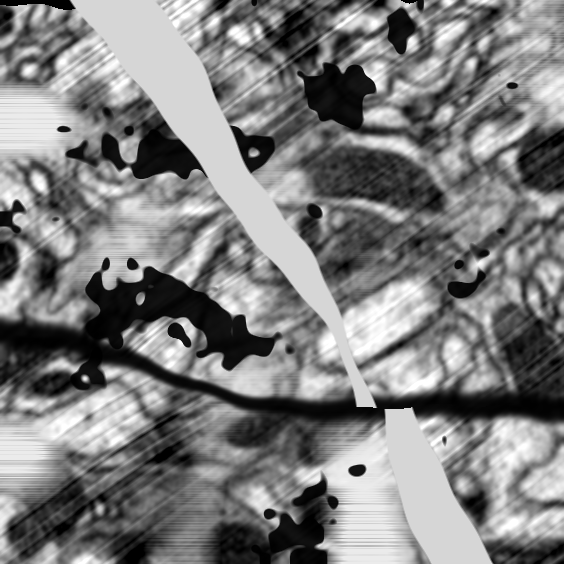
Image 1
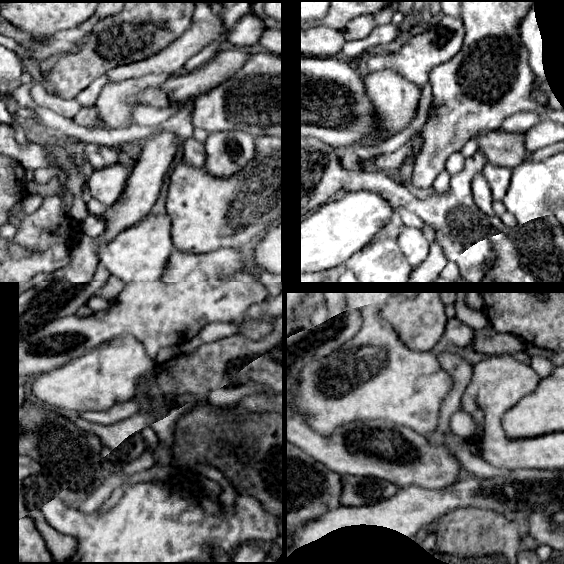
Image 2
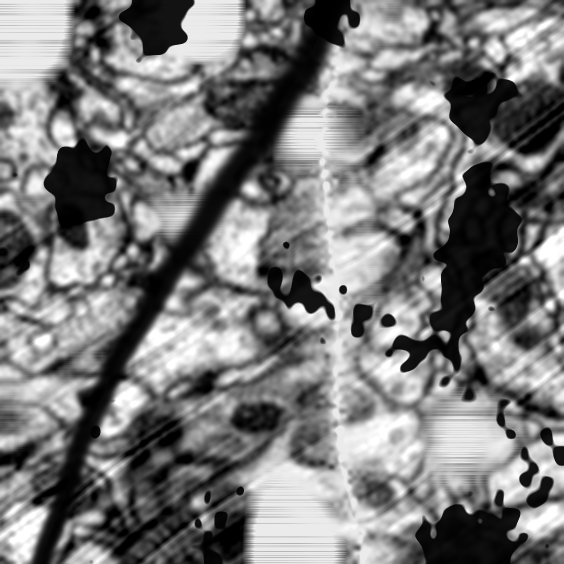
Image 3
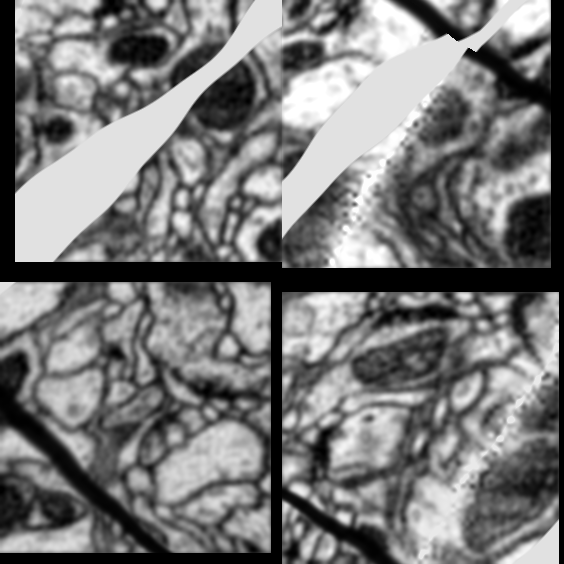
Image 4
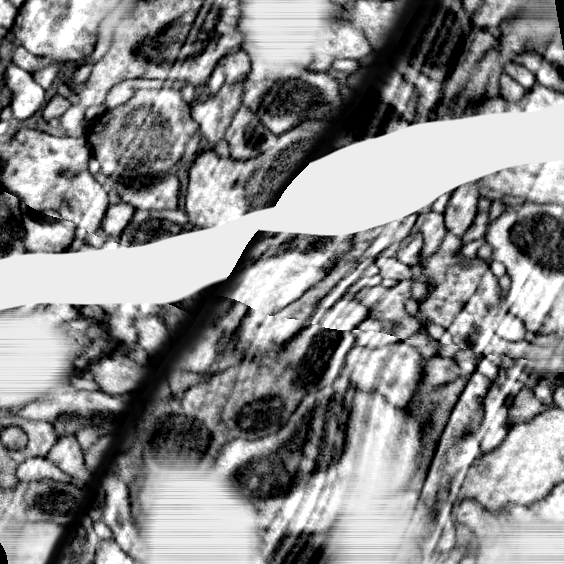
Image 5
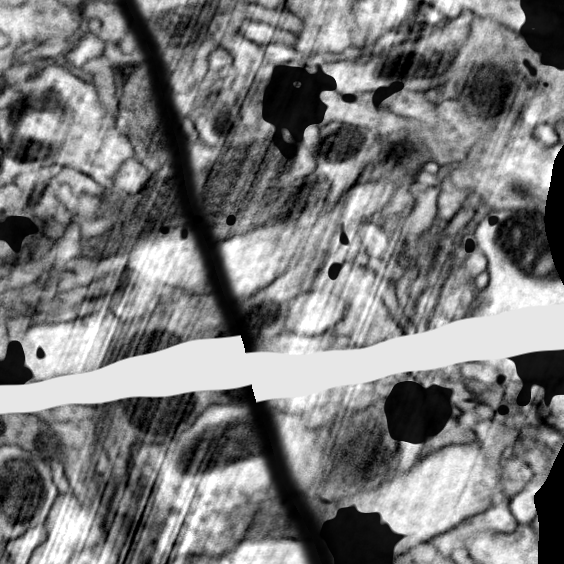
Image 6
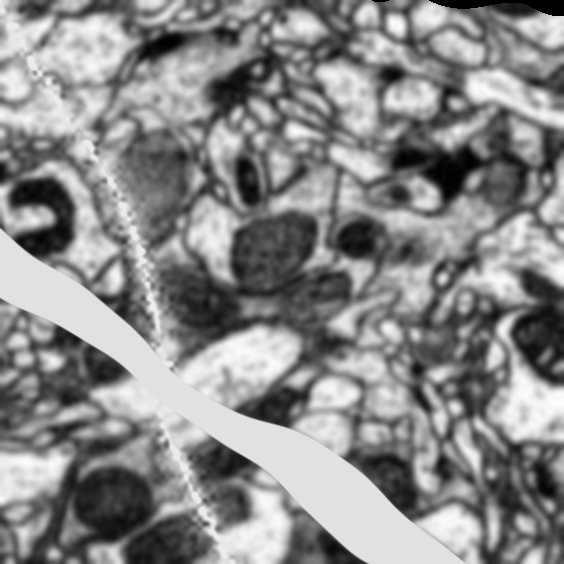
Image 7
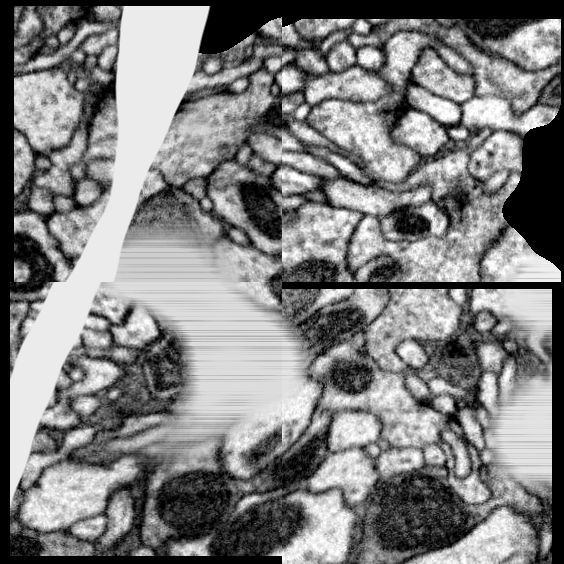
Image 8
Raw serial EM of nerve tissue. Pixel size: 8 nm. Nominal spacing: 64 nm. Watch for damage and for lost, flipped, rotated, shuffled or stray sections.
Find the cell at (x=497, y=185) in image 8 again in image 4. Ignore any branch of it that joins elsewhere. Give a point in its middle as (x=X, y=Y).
(x=120, y=92)

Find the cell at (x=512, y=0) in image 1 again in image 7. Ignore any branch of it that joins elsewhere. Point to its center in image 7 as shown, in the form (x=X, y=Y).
(x=428, y=16)

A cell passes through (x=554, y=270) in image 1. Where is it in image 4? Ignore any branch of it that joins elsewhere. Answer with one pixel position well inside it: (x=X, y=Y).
(x=232, y=223)

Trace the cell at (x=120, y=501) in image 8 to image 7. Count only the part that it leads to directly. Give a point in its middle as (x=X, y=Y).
(x=29, y=534)

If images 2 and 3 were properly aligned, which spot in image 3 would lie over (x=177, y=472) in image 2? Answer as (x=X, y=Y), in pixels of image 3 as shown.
(x=131, y=528)

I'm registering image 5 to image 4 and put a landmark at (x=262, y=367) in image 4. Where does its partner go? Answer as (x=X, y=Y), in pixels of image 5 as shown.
(x=552, y=344)

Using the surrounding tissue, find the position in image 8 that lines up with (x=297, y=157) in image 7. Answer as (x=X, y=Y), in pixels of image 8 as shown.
(x=307, y=207)

